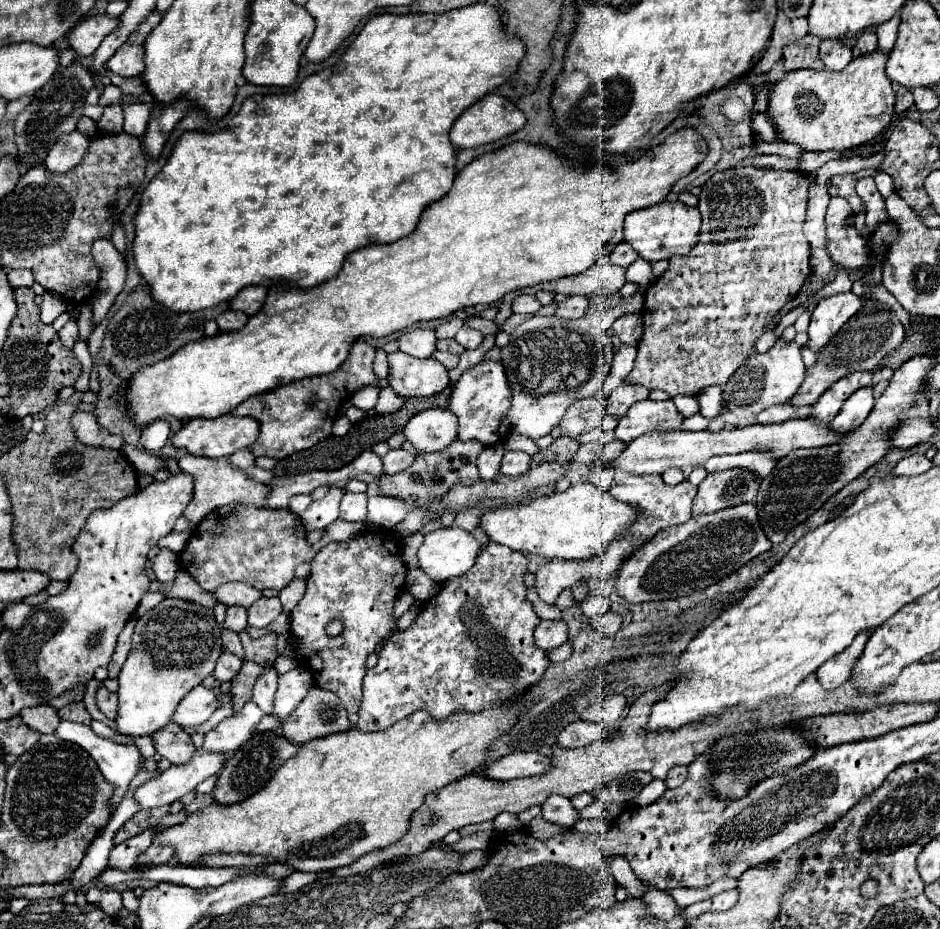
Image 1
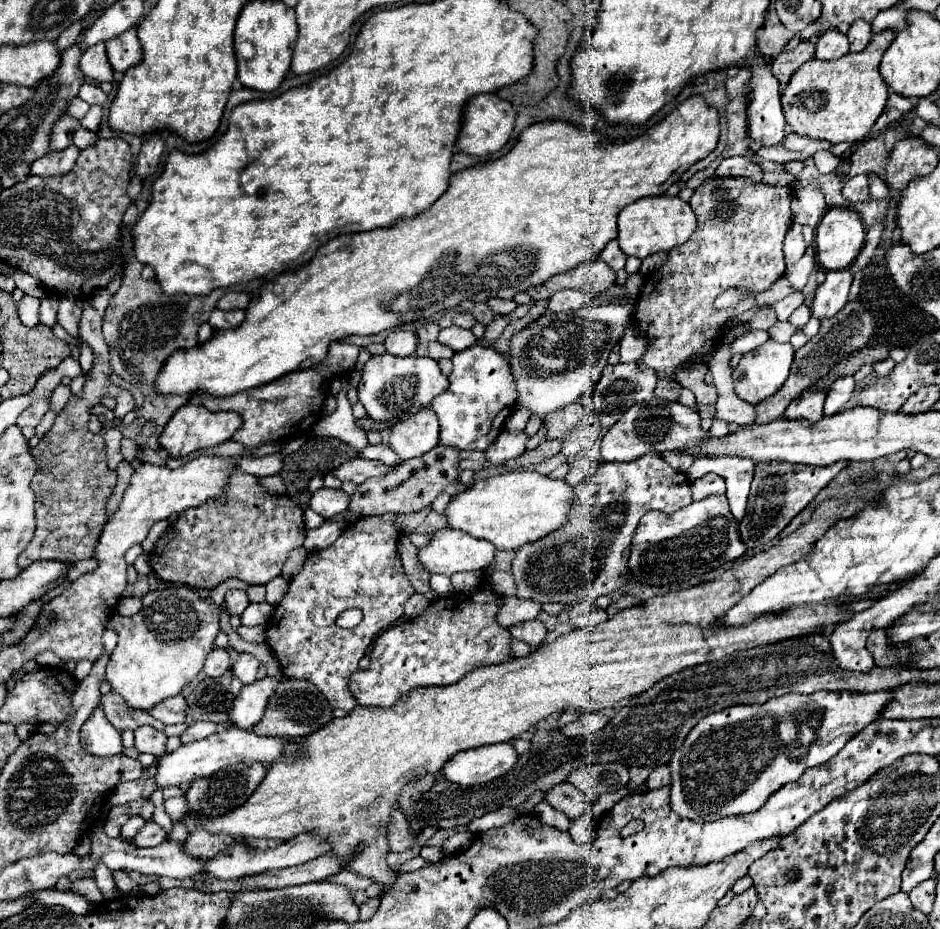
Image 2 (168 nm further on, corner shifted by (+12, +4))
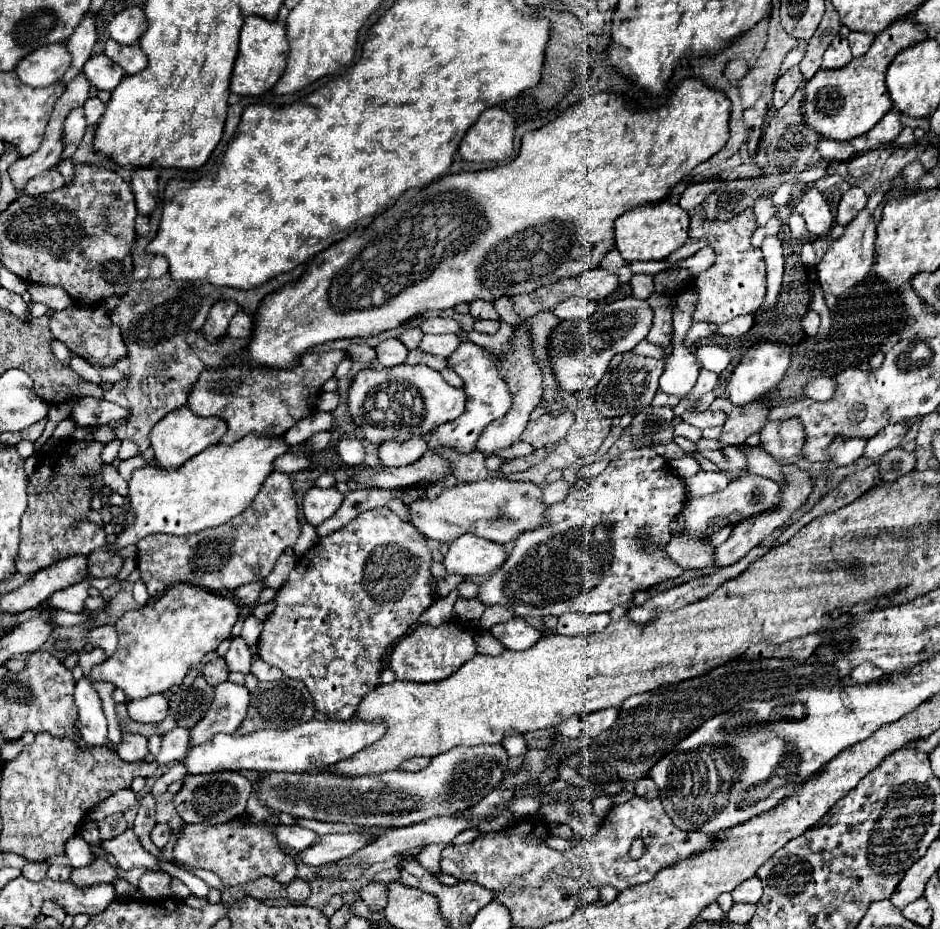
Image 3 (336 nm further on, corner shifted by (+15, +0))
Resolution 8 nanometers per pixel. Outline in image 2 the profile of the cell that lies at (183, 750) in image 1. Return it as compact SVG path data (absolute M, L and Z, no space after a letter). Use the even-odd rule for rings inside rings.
M140 727L134 731L134 747L138 753L152 753L156 757L166 753L166 735L162 731L156 731L154 727Z

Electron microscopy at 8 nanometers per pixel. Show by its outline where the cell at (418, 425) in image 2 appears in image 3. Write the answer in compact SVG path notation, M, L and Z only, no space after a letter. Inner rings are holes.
M411 437L403 443L387 441L379 445L379 461L383 467L403 467L417 461L425 451L427 443L423 437Z

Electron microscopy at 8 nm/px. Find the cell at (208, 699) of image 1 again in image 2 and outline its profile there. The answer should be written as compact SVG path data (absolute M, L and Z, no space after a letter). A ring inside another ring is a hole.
M176 695L176 697L168 697L164 701L160 701L158 705L154 705L148 713L162 721L164 725L170 725L170 723L182 723L186 719L186 699L182 695Z

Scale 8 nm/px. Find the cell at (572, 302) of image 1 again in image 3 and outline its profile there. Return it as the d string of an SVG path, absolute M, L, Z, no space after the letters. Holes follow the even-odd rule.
M569 297L553 309L553 313L563 321L565 319L585 319L585 317L591 317L595 311L597 311L597 303L583 299L583 297Z

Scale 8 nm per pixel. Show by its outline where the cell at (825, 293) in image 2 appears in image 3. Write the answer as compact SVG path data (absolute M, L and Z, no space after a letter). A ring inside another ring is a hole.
M863 209L845 227L843 235L831 243L821 263L817 265L817 277L825 293L843 295L847 289L851 289L853 285L857 285L859 281L863 281L869 275L871 263L873 263L873 241L875 241L875 219L873 219L873 213Z

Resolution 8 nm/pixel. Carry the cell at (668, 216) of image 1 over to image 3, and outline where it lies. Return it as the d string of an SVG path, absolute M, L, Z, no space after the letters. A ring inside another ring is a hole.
M669 201L635 207L615 221L615 239L625 261L663 261L689 239L689 213Z

